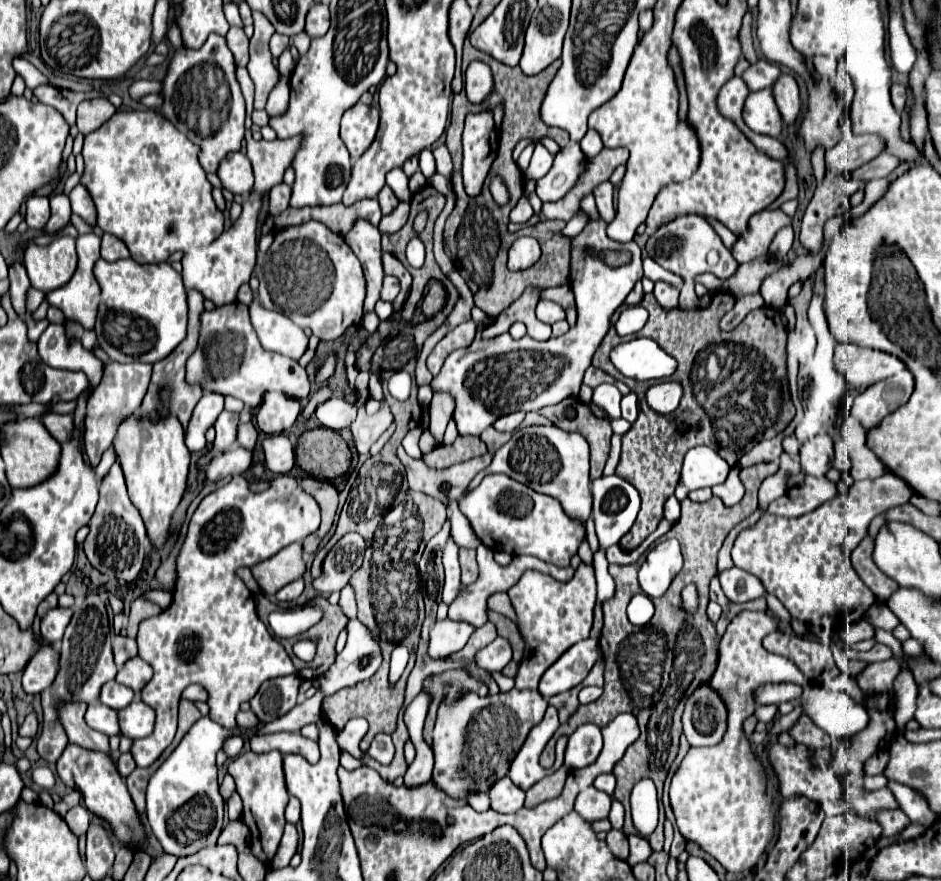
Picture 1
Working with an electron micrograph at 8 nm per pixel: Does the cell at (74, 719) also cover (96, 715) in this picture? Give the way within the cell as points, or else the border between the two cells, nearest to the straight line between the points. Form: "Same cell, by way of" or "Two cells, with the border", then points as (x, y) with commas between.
Two cells, with the border (87, 704), (87, 711), (85, 714), (86, 723), (92, 729), (100, 731), (100, 733), (104, 733), (104, 735), (107, 735), (109, 738)

